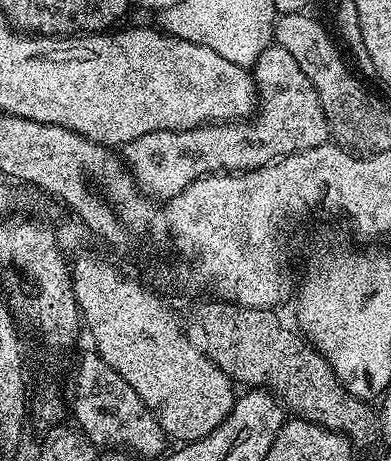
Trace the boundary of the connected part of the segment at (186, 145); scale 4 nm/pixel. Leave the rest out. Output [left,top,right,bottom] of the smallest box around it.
[120,45,330,201]

